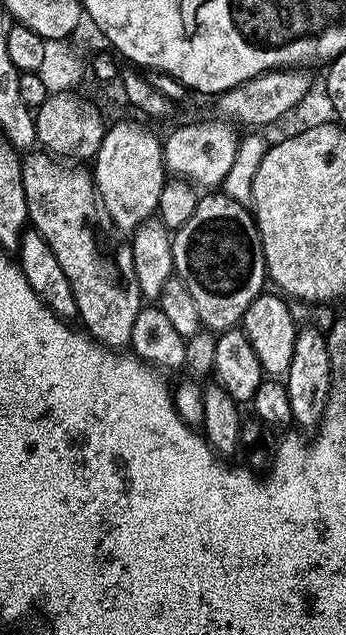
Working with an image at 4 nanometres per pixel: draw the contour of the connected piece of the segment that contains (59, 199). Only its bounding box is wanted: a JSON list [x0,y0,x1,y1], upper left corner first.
[22,150,142,350]

